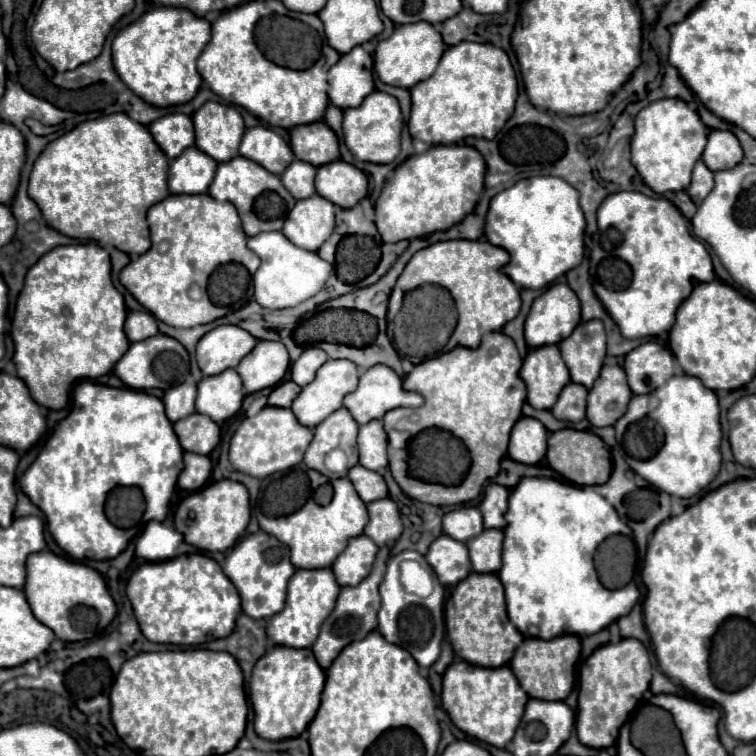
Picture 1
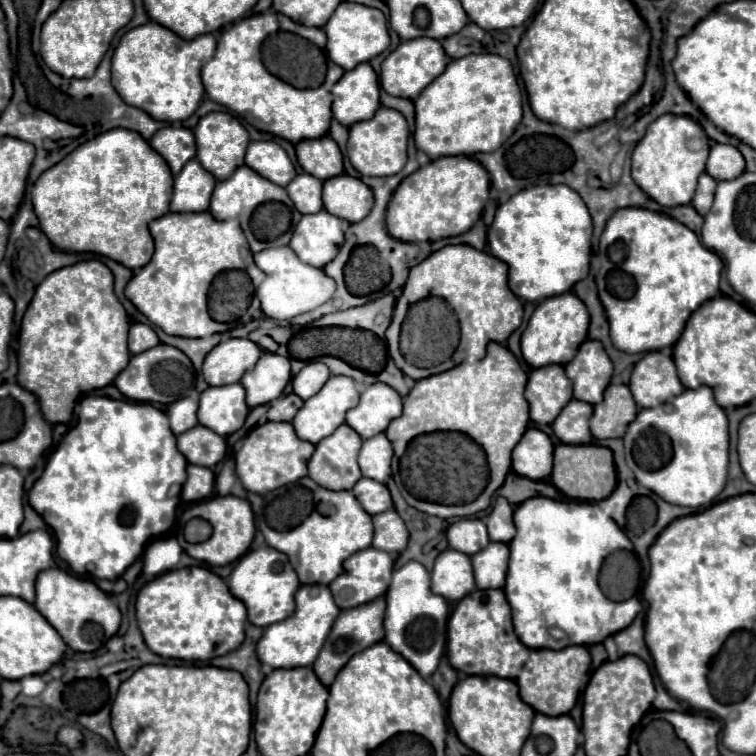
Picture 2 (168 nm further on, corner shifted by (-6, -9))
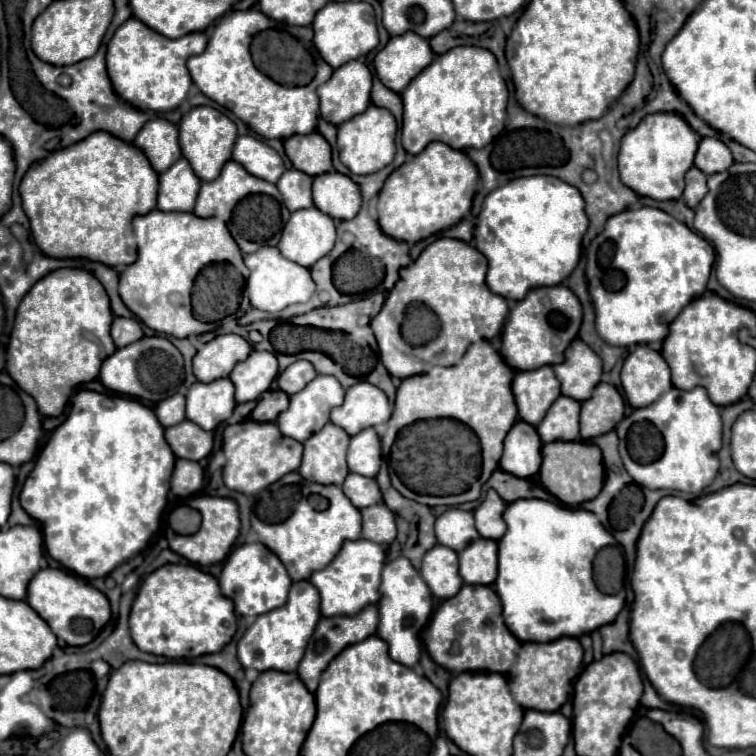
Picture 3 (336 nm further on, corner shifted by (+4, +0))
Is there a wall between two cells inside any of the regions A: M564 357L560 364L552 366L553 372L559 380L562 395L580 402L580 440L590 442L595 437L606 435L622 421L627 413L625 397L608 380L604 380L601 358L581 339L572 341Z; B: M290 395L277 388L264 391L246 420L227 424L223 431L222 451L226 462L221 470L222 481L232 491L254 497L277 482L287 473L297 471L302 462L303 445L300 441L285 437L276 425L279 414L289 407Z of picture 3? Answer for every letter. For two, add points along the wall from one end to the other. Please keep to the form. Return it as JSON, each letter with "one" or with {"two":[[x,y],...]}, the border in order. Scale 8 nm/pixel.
{"A":{"two":[[604,380],[595,387],[589,398],[580,402]]},"B":{"two":[[248,417],[257,422],[275,422]]}}

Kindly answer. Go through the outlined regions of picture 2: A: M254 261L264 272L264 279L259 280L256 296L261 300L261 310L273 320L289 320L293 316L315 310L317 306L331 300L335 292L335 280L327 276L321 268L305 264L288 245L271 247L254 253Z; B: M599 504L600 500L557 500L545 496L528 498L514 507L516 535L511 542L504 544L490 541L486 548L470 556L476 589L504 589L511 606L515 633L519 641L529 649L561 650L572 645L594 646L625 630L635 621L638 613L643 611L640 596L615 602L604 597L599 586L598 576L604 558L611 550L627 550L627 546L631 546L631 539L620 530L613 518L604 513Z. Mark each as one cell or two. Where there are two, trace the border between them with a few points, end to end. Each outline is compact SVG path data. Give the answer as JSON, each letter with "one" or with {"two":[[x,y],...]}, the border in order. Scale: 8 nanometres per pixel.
{"A":"one","B":{"two":[[508,544],[509,557],[506,563],[504,588]]}}

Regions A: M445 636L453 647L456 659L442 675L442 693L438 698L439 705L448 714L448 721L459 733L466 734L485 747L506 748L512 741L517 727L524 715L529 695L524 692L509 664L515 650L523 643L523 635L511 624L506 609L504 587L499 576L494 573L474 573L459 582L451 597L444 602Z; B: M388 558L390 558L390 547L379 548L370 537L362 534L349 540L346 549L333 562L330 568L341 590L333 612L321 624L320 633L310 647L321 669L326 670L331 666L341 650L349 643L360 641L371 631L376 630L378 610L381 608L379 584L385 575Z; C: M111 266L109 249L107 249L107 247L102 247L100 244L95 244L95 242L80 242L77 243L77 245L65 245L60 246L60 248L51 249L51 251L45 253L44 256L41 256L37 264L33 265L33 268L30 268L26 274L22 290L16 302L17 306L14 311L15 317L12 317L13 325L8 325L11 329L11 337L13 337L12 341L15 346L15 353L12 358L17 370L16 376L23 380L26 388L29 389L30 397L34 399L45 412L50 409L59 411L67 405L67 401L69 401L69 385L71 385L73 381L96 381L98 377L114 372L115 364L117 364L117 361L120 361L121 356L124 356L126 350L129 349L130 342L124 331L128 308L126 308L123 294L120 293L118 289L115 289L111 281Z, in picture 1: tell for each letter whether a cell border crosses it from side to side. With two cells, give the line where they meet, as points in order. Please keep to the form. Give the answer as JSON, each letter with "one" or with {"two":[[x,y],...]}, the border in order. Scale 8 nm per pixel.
{"A":{"two":[[456,659],[459,658],[466,660],[470,664],[485,667],[508,665]]},"B":{"two":[[380,548],[376,552],[370,572],[356,584],[341,588]]},"C":"one"}

